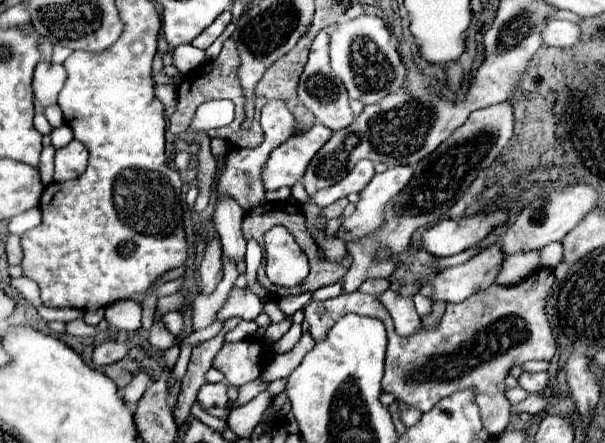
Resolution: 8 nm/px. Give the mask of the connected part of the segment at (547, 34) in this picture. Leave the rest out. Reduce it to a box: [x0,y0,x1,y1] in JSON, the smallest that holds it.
[543,21,579,47]

